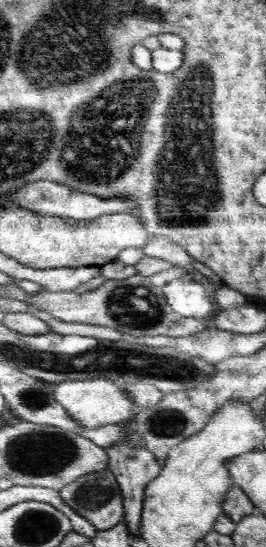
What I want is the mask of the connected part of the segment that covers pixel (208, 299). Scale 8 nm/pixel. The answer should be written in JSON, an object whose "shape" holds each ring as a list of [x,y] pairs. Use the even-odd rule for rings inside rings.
{"shape":[[[180,278],[167,282],[162,290],[172,310],[184,319],[204,318],[214,310],[214,297],[204,289],[201,282]]]}

